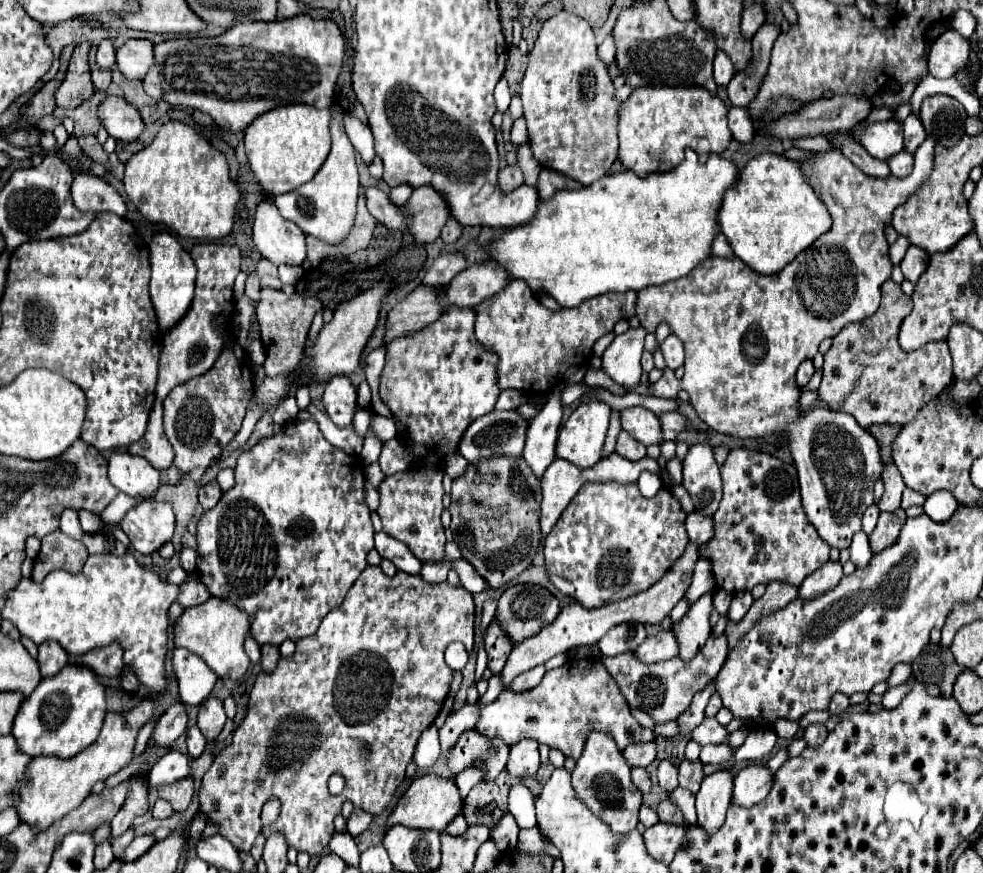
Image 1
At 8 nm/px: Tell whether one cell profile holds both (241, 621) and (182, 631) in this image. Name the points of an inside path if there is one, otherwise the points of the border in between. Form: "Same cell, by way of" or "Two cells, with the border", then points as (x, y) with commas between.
Same cell, by way of (197, 624)

